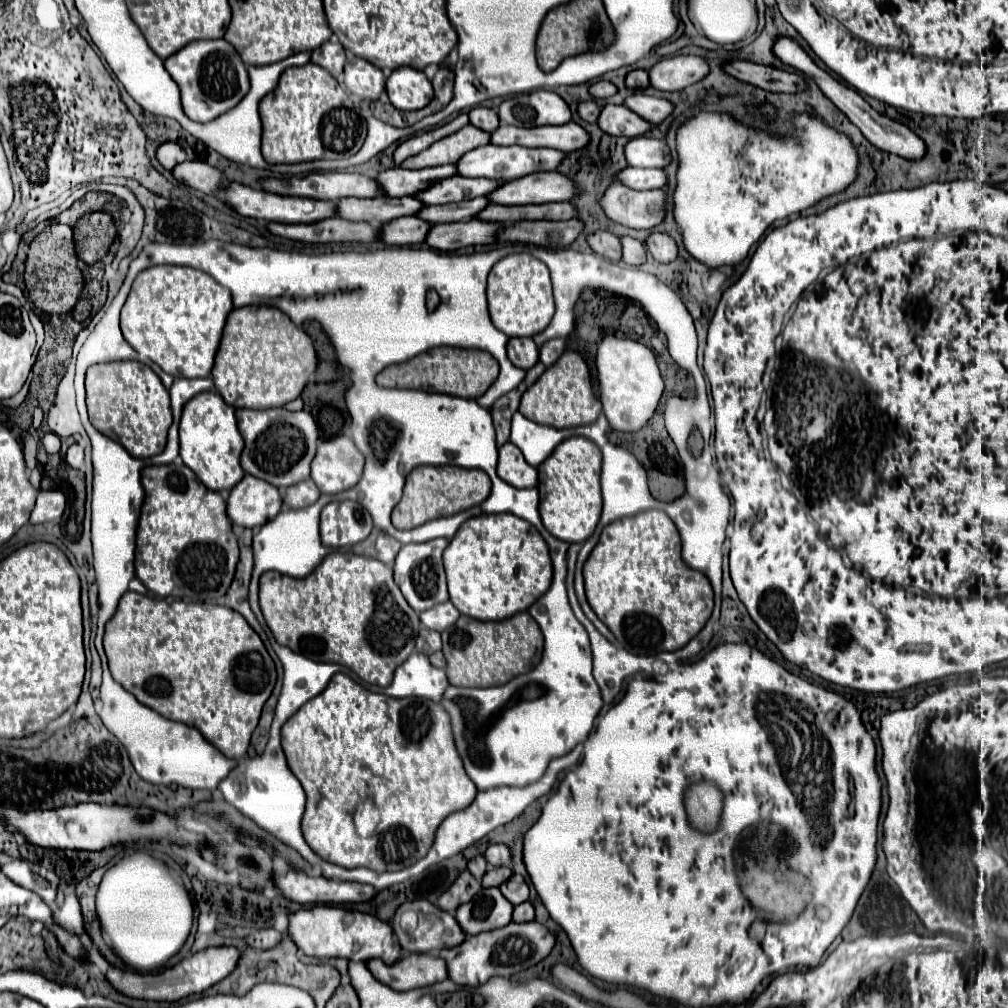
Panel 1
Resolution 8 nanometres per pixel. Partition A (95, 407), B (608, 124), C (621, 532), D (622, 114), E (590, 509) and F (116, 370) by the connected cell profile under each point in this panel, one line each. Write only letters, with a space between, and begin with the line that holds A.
A F
B D
C
E

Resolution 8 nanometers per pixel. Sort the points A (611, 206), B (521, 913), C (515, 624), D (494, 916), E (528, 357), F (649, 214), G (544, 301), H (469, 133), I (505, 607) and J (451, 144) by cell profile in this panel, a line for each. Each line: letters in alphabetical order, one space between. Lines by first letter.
A F
B
C
D
E
G
H J
I

